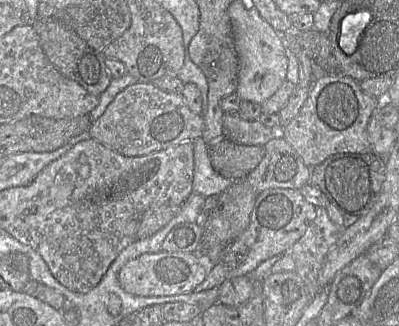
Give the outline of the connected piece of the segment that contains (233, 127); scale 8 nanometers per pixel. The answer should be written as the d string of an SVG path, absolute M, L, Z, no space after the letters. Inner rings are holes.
M234 110L223 114L223 135L242 145L264 146L275 136L275 130L262 125L259 120L245 120L238 110Z

